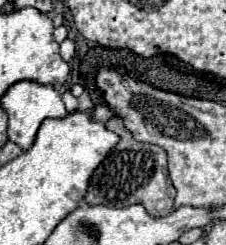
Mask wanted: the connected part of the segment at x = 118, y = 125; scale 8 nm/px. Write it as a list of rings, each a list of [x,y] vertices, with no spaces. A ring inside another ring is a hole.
[[[120,119],[106,121],[108,131],[116,133],[120,137],[118,145],[106,155],[106,159],[98,165],[98,169],[92,173],[88,191],[84,195],[84,201],[88,205],[108,205],[108,207],[122,207],[122,205],[134,205],[140,203],[148,209],[152,217],[162,217],[172,211],[174,201],[174,189],[170,185],[168,189],[168,161],[166,151],[158,145],[150,143],[136,143],[130,135],[130,131],[124,129]],[[136,155],[138,155],[138,171],[136,171]]]

